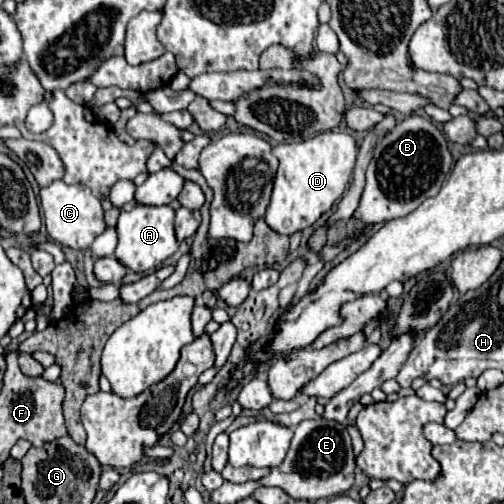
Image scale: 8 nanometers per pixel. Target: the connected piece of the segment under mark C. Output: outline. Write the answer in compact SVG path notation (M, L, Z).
M54 180L50 186L40 188L40 204L44 210L48 236L62 246L86 250L90 248L90 242L94 242L106 230L102 204L84 184L64 184L62 180Z

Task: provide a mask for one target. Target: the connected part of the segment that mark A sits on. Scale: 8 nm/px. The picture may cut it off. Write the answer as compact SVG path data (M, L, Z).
M134 206L130 212L120 212L116 232L118 246L114 258L130 272L148 272L152 268L160 268L164 260L178 250L178 240L174 234L174 210L170 206Z

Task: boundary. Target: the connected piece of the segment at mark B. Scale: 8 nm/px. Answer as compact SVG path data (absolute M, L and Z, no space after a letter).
M410 116L398 122L398 126L374 150L374 158L366 170L366 186L360 206L352 218L366 224L382 224L410 214L426 198L438 194L450 166L452 156L438 126L434 126L426 116Z

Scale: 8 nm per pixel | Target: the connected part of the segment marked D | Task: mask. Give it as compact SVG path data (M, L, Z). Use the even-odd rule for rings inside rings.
M328 130L298 144L276 144L272 154L280 164L264 220L274 232L290 236L298 230L310 228L342 196L352 178L358 148L348 132Z

